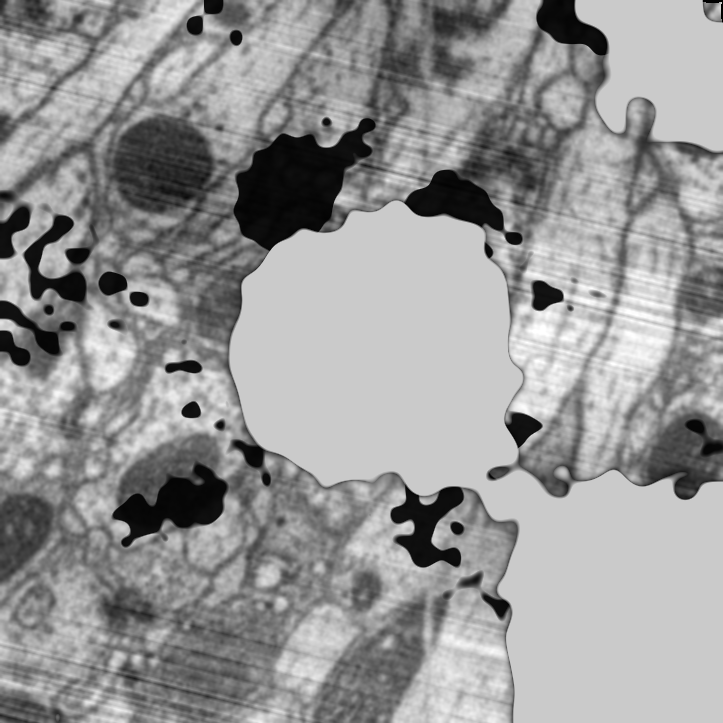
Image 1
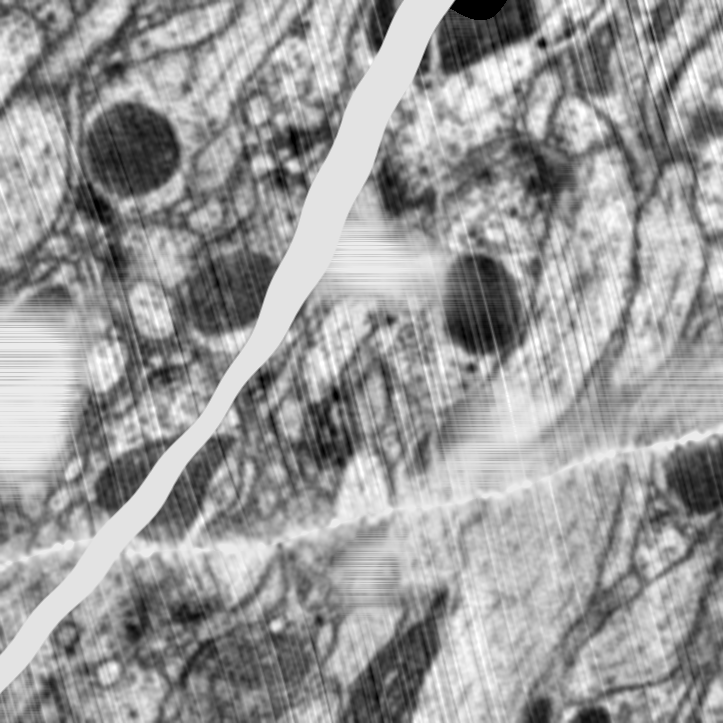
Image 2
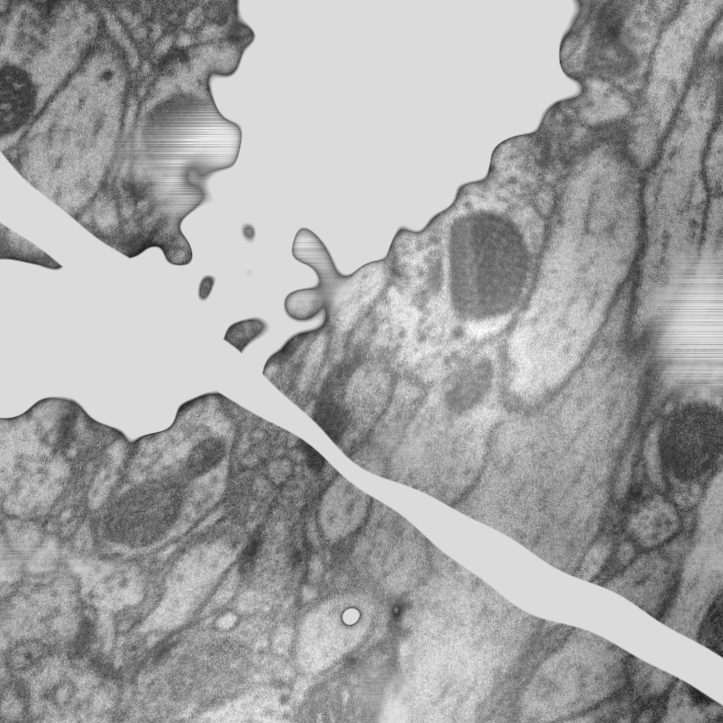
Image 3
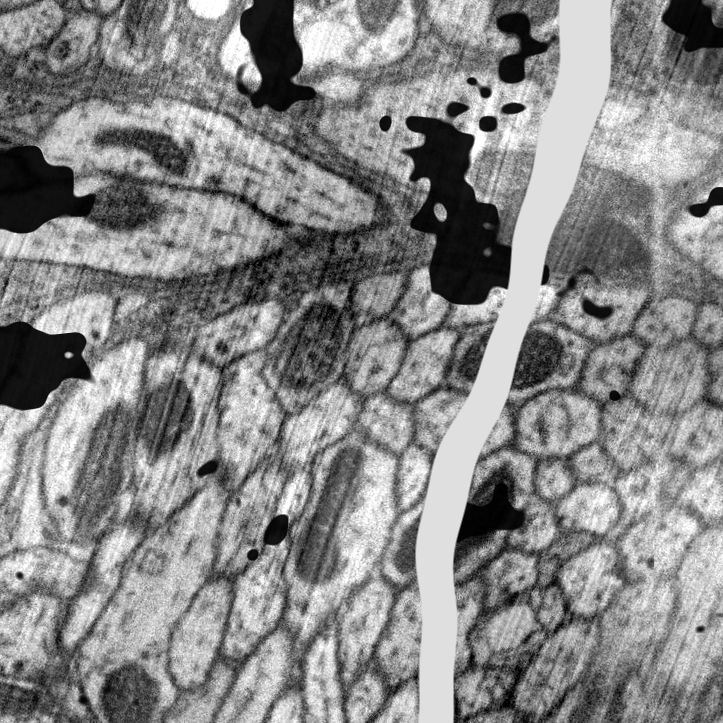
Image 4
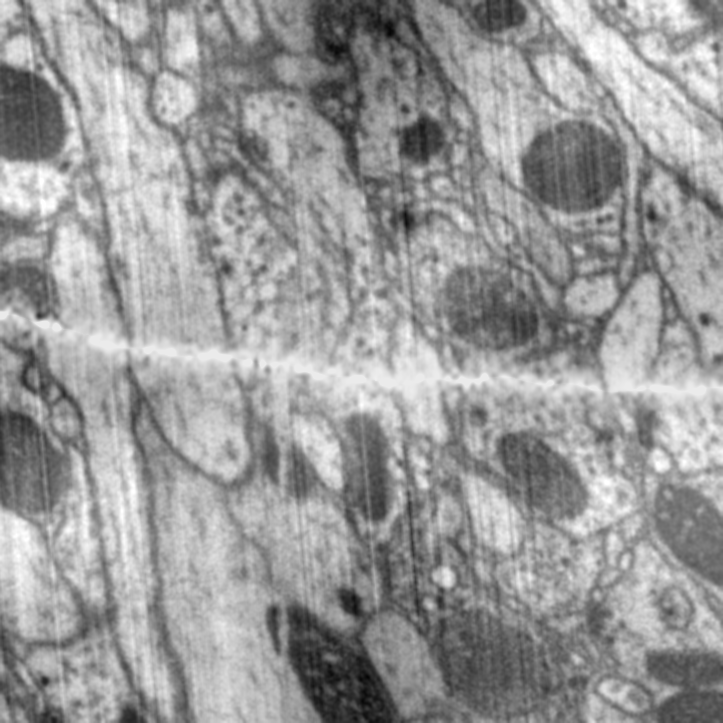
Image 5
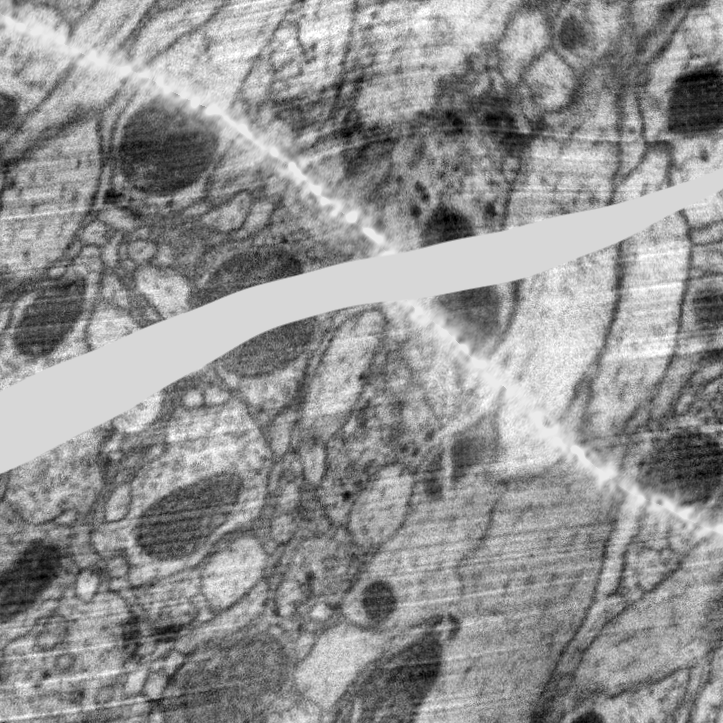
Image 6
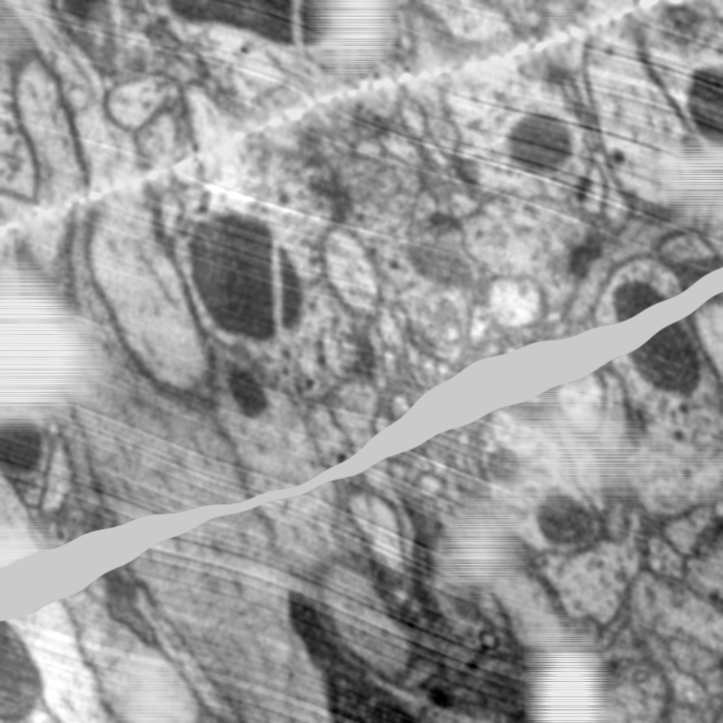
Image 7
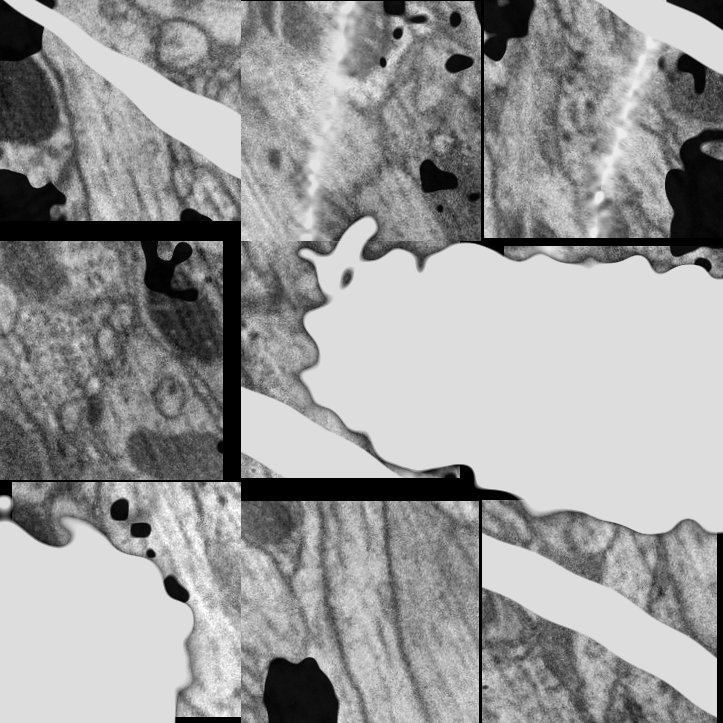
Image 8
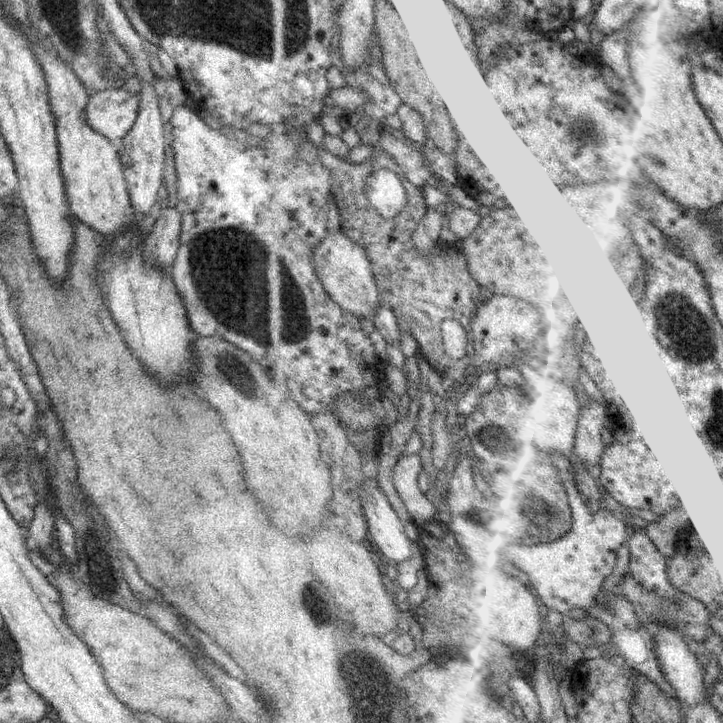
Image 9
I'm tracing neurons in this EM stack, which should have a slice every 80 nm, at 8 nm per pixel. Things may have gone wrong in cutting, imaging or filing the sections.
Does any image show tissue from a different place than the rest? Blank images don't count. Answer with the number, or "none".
4

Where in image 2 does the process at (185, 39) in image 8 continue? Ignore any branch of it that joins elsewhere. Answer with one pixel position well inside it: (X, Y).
(579, 126)

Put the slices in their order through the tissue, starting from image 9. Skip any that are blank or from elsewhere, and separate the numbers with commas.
9, 7, 3, 2, 6, 1, 5, 8

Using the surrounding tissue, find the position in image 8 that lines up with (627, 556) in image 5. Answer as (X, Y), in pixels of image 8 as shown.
(120, 344)

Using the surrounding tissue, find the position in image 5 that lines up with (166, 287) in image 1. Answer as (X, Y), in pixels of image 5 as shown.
(566, 288)

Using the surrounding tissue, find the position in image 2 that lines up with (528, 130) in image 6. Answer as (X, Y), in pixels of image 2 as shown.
(555, 178)

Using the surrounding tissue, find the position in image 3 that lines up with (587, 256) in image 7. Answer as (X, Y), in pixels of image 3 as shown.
(131, 249)

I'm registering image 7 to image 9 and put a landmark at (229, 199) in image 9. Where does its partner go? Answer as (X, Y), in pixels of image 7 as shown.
(229, 185)

